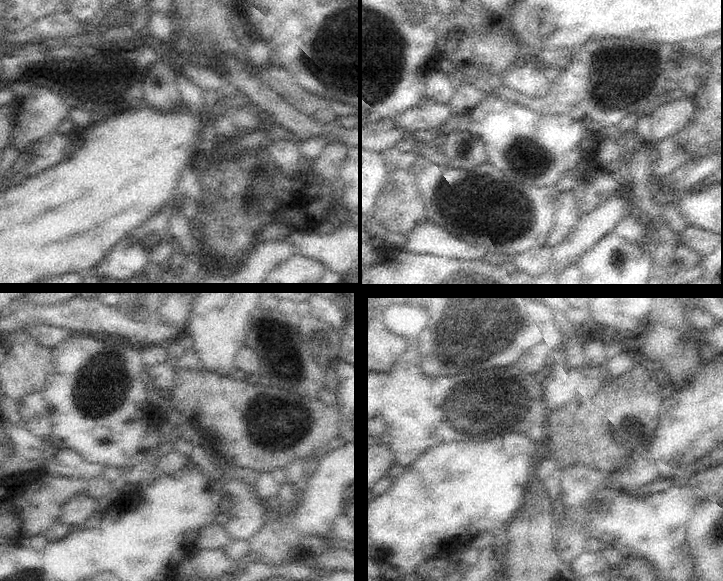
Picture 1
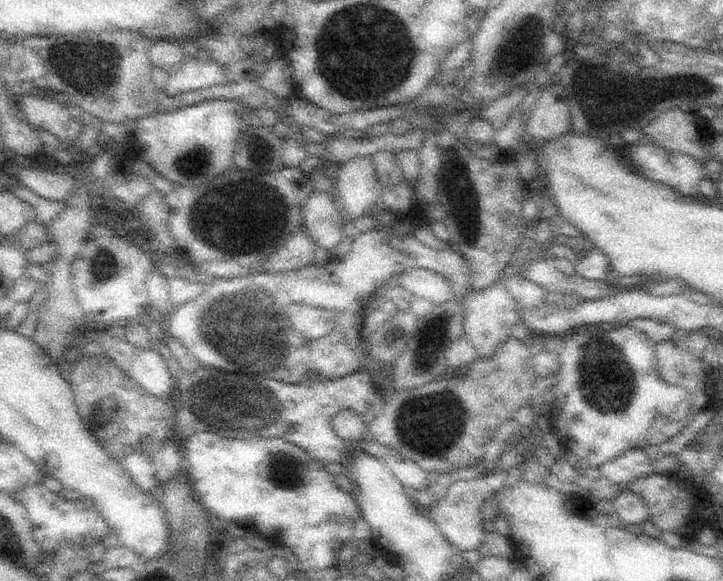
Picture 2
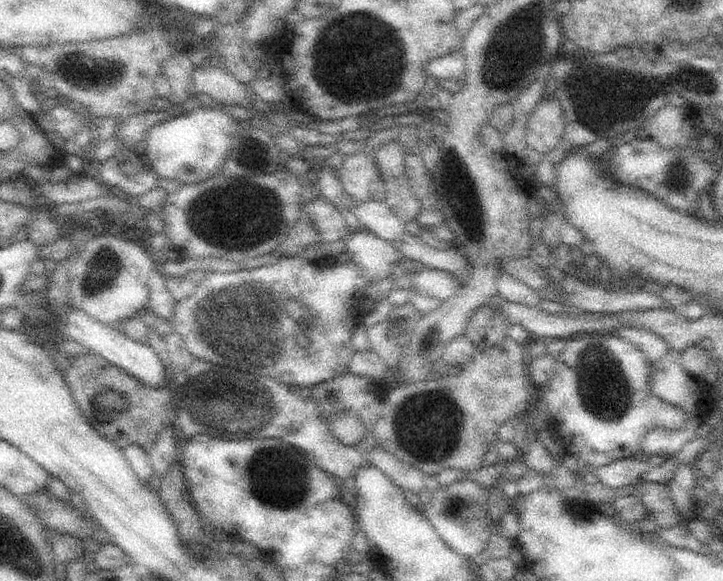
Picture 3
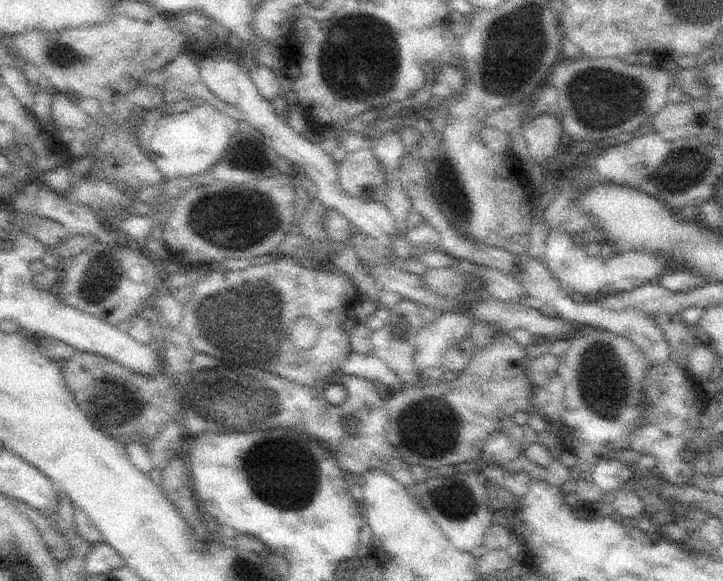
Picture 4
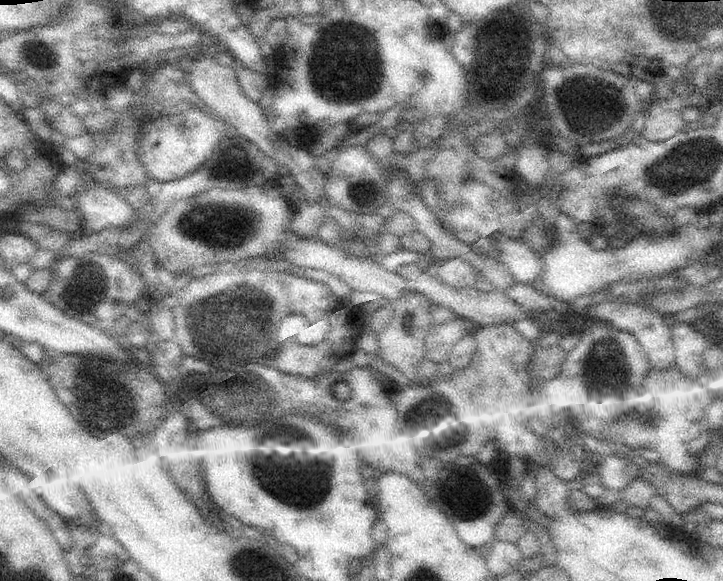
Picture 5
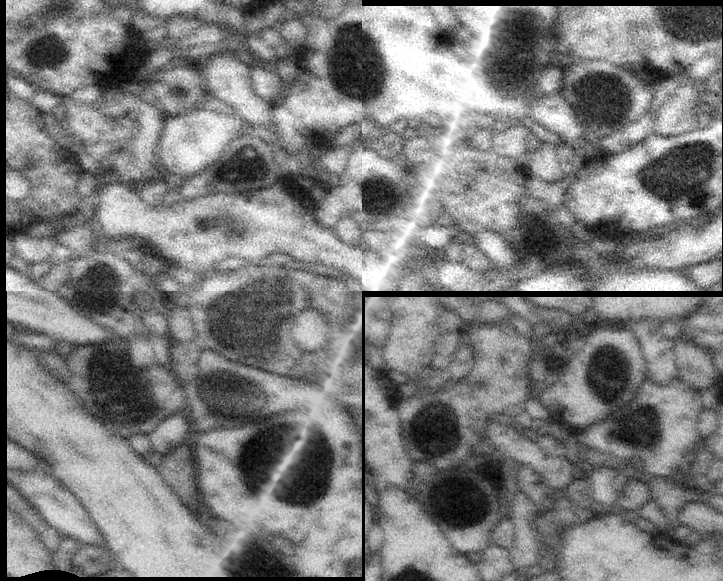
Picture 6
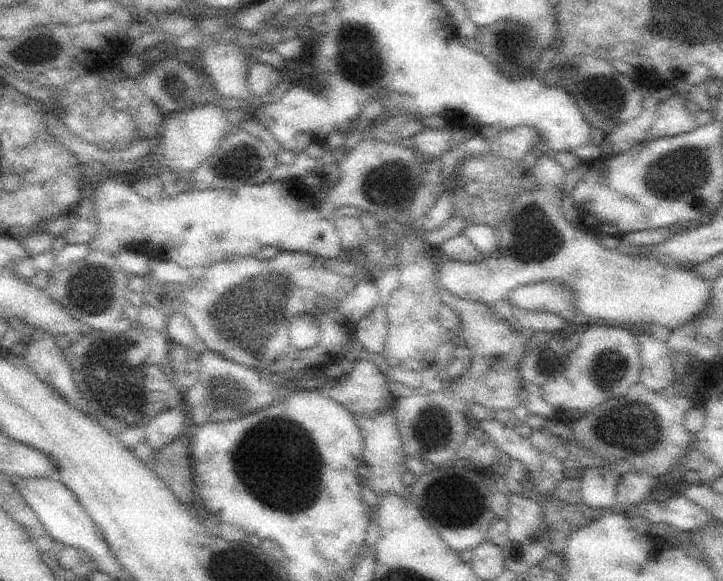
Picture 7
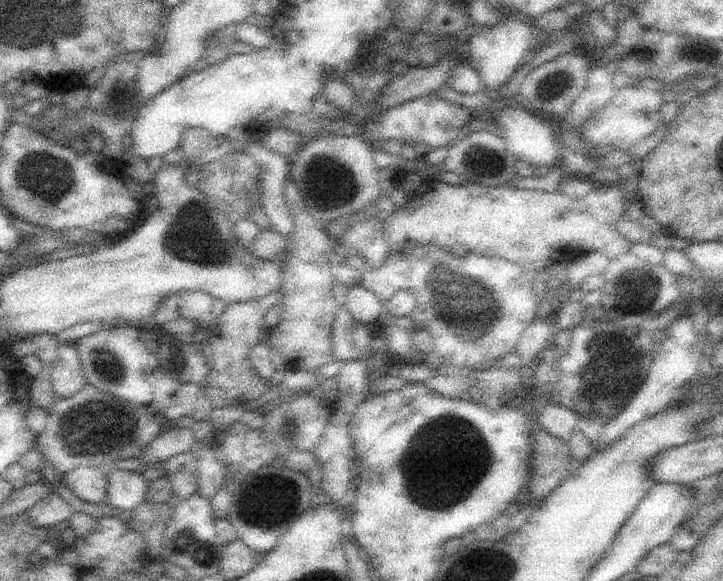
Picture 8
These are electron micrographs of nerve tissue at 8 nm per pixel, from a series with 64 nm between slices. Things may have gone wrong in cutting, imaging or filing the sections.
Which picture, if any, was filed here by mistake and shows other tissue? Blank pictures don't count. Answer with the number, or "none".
none

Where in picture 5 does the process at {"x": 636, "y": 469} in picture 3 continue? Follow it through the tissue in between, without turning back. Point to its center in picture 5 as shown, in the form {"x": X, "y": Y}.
{"x": 616, "y": 473}

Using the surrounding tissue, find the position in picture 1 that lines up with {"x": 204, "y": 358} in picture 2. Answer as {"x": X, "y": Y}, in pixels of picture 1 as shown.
{"x": 519, "y": 354}

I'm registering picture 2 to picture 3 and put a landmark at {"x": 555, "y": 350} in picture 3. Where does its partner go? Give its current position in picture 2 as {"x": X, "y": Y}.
{"x": 556, "y": 342}

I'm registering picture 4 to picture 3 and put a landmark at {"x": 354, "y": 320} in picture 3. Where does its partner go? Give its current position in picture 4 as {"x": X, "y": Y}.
{"x": 354, "y": 322}

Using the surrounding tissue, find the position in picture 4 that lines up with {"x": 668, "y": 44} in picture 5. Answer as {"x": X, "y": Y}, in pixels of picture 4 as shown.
{"x": 680, "y": 39}

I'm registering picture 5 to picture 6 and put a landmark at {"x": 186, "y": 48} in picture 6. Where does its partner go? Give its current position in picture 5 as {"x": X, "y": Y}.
{"x": 171, "y": 48}

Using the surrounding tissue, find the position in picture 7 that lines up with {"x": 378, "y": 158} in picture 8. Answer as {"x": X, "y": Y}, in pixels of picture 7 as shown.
{"x": 344, "y": 158}

